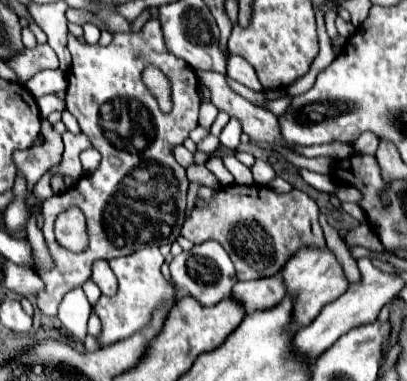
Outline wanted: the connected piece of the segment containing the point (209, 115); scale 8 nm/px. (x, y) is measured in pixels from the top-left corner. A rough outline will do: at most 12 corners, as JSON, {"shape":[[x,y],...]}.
{"shape":[[202,102],[200,126],[210,128],[218,108],[212,102]]}

